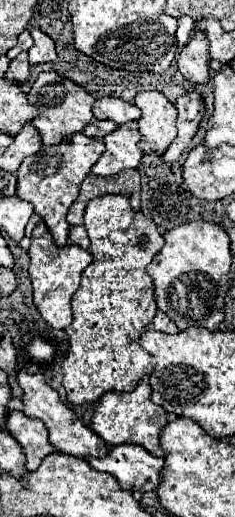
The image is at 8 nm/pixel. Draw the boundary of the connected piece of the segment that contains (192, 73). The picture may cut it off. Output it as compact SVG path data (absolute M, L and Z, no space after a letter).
M195 31L189 43L177 55L179 73L191 83L207 83L209 81L209 53L205 33Z

